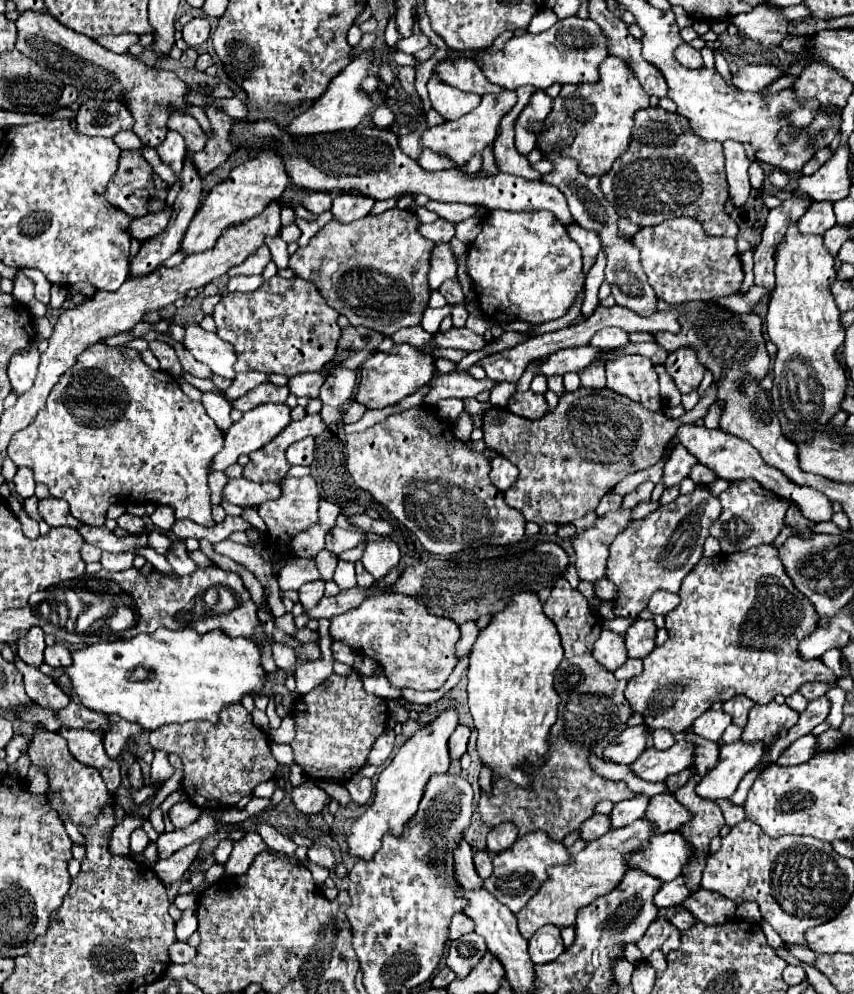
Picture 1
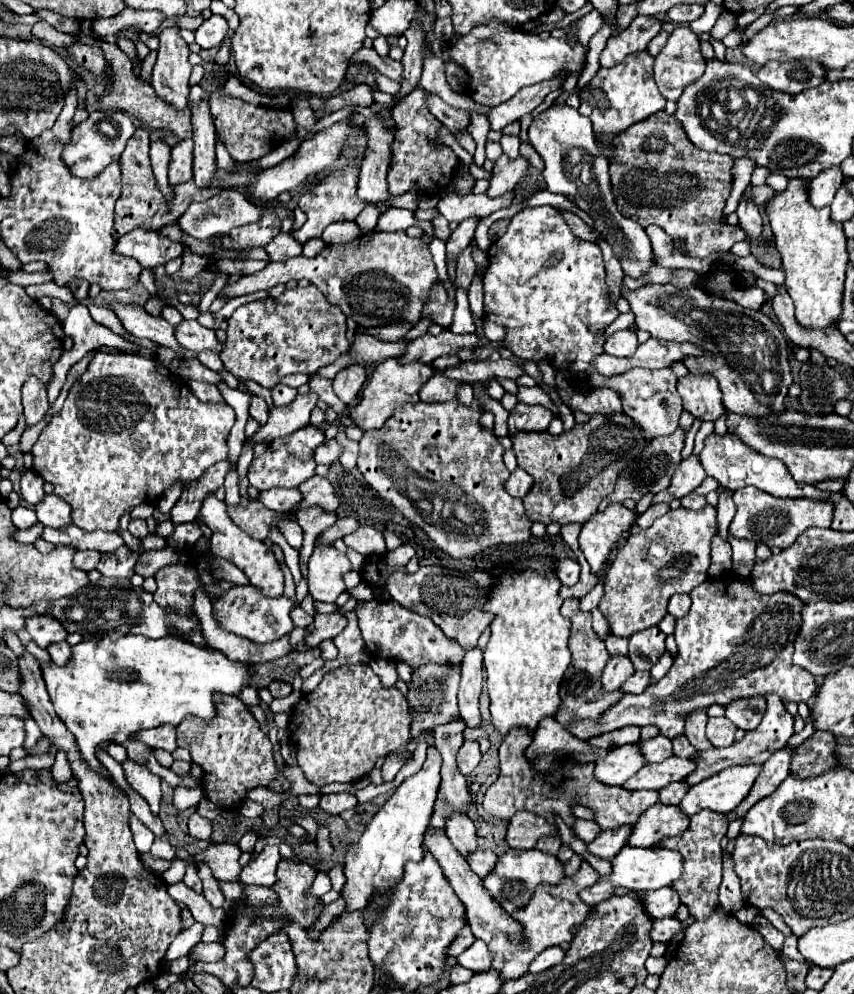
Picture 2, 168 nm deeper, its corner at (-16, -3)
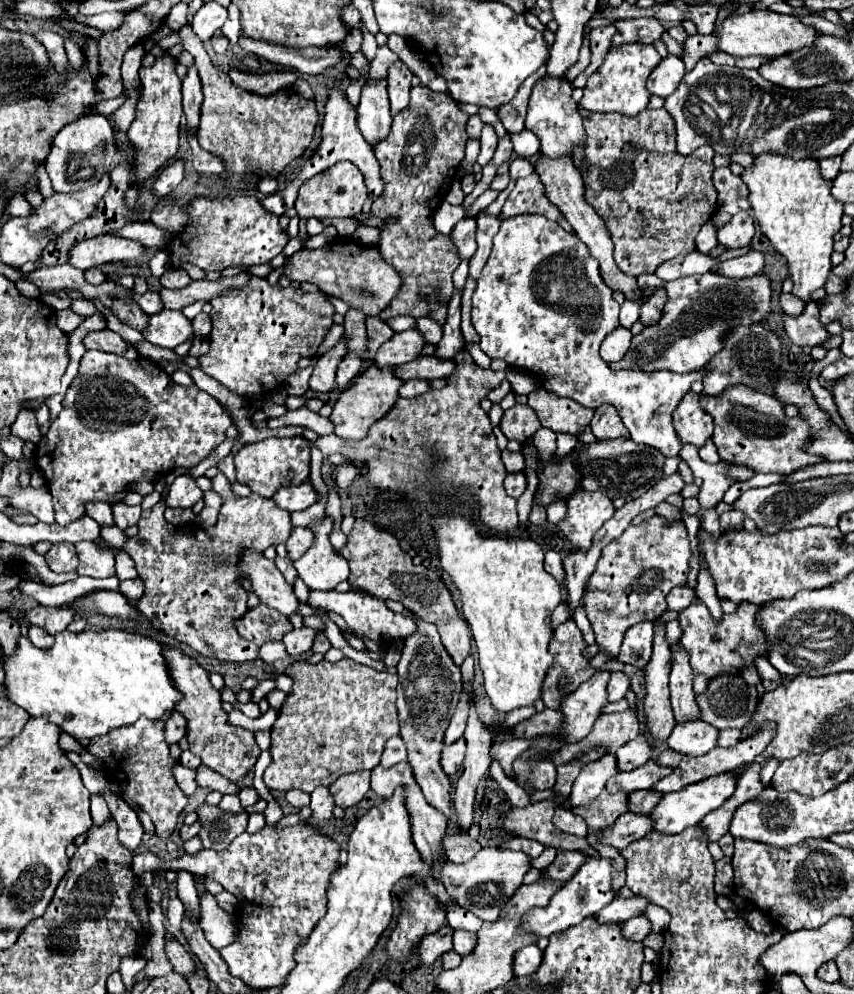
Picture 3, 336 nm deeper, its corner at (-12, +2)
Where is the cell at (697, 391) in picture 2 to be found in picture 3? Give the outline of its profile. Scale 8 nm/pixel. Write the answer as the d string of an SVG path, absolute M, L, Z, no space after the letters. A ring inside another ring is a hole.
M688 392L674 410L672 422L682 444L702 448L712 436L712 418L700 408L700 394Z

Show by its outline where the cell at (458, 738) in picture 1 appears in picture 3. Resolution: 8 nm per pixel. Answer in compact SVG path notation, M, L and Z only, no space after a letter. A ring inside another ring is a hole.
M464 738L456 740L452 746L444 746L444 750L440 752L440 766L442 770L452 776L458 772L458 768L464 762L464 754L466 754L466 742Z

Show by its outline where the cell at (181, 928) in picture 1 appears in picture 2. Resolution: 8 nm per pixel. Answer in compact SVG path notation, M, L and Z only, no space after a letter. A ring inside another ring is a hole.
M198 921L192 927L180 931L180 935L172 941L172 945L166 951L166 961L174 961L178 957L186 957L188 951L202 939L202 931L204 931L204 925L198 923Z

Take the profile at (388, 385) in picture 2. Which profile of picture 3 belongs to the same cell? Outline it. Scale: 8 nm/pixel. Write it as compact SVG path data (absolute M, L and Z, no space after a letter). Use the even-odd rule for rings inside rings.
M374 364L364 370L350 386L348 390L342 390L334 408L332 408L332 414L330 414L330 422L334 424L334 434L340 436L340 438L346 438L346 440L362 440L366 438L370 426L380 420L392 406L394 402L398 400L398 388L402 386L404 382L400 378L394 376L392 368L376 368Z

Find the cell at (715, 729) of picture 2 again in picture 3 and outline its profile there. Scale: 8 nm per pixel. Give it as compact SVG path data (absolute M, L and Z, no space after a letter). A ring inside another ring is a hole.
M692 720L692 722L676 724L666 746L684 756L700 756L700 754L708 754L708 750L716 746L716 740L718 740L716 728L712 728L706 722Z

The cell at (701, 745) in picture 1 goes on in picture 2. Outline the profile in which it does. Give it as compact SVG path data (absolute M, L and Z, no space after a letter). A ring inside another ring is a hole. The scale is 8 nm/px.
M692 711L686 719L686 729L684 729L684 735L688 737L688 741L698 747L698 749L708 749L712 747L708 743L708 737L704 733L704 727L706 727L706 721L708 721L708 715L706 711Z

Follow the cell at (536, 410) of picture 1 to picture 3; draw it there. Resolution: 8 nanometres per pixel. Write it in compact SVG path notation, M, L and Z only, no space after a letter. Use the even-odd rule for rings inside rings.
M516 404L514 408L504 410L500 430L508 440L526 442L536 434L538 428L540 428L540 422L528 404Z

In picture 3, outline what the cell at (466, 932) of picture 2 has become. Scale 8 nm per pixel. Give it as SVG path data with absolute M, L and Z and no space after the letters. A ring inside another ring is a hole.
M442 926L440 930L436 930L436 934L426 934L420 940L420 946L418 946L420 964L430 966L436 958L440 958L448 950L452 950L452 928Z

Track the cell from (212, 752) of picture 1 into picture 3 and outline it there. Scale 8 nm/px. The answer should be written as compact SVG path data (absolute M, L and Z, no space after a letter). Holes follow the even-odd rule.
M164 644L164 658L168 658L168 674L172 674L172 680L176 682L176 688L184 698L176 702L176 712L180 712L188 720L188 734L190 750L202 758L202 764L212 768L214 772L222 774L224 778L238 782L242 780L250 768L254 768L260 748L256 746L254 732L248 732L238 726L226 724L228 714L220 706L220 692L210 684L208 672L196 664L188 654L184 654L180 648Z

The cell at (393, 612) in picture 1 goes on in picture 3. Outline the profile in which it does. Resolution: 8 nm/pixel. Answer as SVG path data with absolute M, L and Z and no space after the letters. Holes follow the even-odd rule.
M310 590L310 596L308 596L308 606L312 608L320 608L320 610L326 610L326 612L336 612L340 614L346 624L360 636L366 636L370 640L376 642L376 638L406 638L410 636L414 630L416 630L416 624L414 620L410 618L410 614L396 614L392 612L384 600L378 600L370 594L364 594L364 592L354 592L354 590L348 590L344 594L336 592L336 590L328 590L328 592L320 592L320 590Z

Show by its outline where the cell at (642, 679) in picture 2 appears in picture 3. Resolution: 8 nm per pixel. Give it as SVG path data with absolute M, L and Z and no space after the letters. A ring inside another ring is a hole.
M612 672L608 680L608 702L622 700L624 694L630 690L630 680L622 672Z

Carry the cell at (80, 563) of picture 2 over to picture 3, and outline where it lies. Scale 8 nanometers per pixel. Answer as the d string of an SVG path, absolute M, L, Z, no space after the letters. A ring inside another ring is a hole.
M68 542L52 544L52 548L44 554L44 558L46 558L46 564L52 572L72 572L78 566L76 550Z

